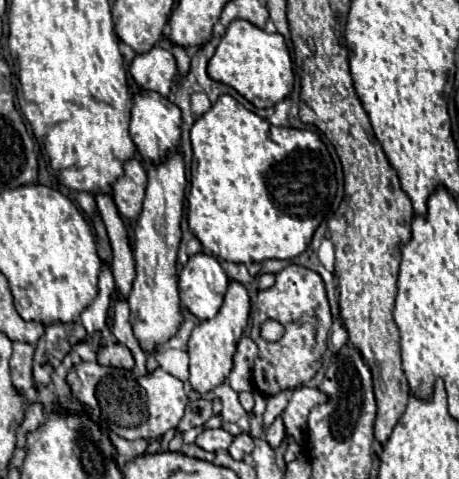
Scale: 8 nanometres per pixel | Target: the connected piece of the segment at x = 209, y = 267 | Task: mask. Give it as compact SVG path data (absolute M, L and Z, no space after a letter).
M196 254L188 260L178 276L182 304L198 318L214 318L222 306L228 276L216 258L208 254Z

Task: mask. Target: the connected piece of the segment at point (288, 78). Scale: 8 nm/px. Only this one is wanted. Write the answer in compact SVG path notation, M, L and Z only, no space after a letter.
M248 20L230 22L212 60L208 62L208 76L216 82L232 86L256 108L276 106L292 92L294 86L292 58L284 38L278 32L274 34L264 32L262 28L250 24Z

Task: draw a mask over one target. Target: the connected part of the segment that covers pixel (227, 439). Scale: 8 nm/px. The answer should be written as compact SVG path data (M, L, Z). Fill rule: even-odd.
M204 430L196 438L196 446L200 446L206 452L218 452L222 448L228 448L232 442L232 436L226 430Z

